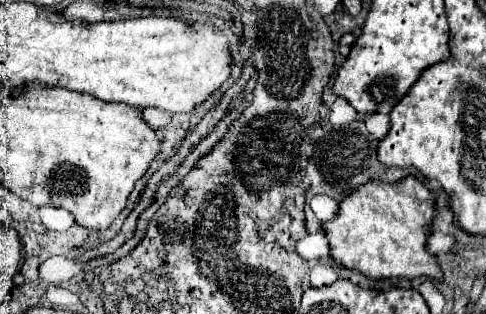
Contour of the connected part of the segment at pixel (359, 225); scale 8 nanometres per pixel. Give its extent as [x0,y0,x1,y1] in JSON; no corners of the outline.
[323,177,443,281]

